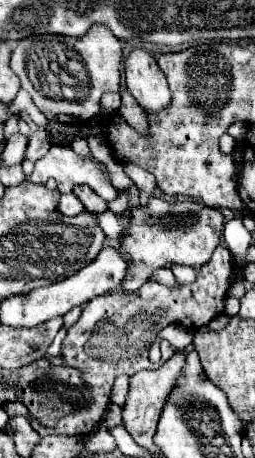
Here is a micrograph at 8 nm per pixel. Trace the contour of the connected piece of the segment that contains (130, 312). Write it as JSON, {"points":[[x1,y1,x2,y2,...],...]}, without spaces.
{"points":[[216,247,210,263,196,269,196,281,192,285,166,287,154,279,146,281,138,291,130,295,122,295,122,291,114,289,106,295,98,295,84,305,80,319,68,329,68,335,62,343,64,365,76,367,82,371,84,381,92,387,92,403,86,411,66,415,58,421,54,429,42,427,38,421,30,419,32,427,44,435,86,435,98,427,104,407,110,403,110,391,114,379,120,375,134,375,142,369,156,369,156,363,150,361,148,351,152,343,158,339,158,331,166,325,182,325,198,329,206,325,210,319,224,313,226,295,230,289,234,273,234,259,226,247]]}

